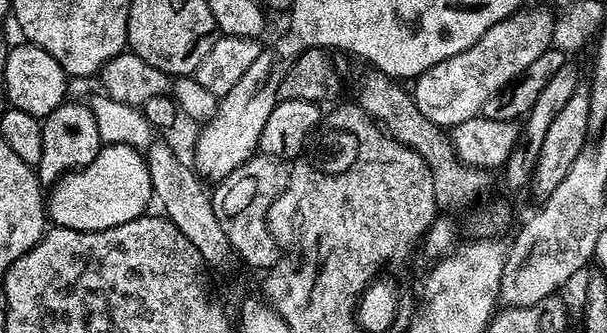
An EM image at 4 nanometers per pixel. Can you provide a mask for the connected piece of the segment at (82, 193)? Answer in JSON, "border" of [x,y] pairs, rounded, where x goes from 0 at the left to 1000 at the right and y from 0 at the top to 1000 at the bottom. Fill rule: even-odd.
{"border":[[[191,426],[170,432],[152,489],[91,544],[79,580],[76,637],[91,679],[143,700],[171,694],[236,649],[245,604],[250,571],[239,468],[214,435]]]}

